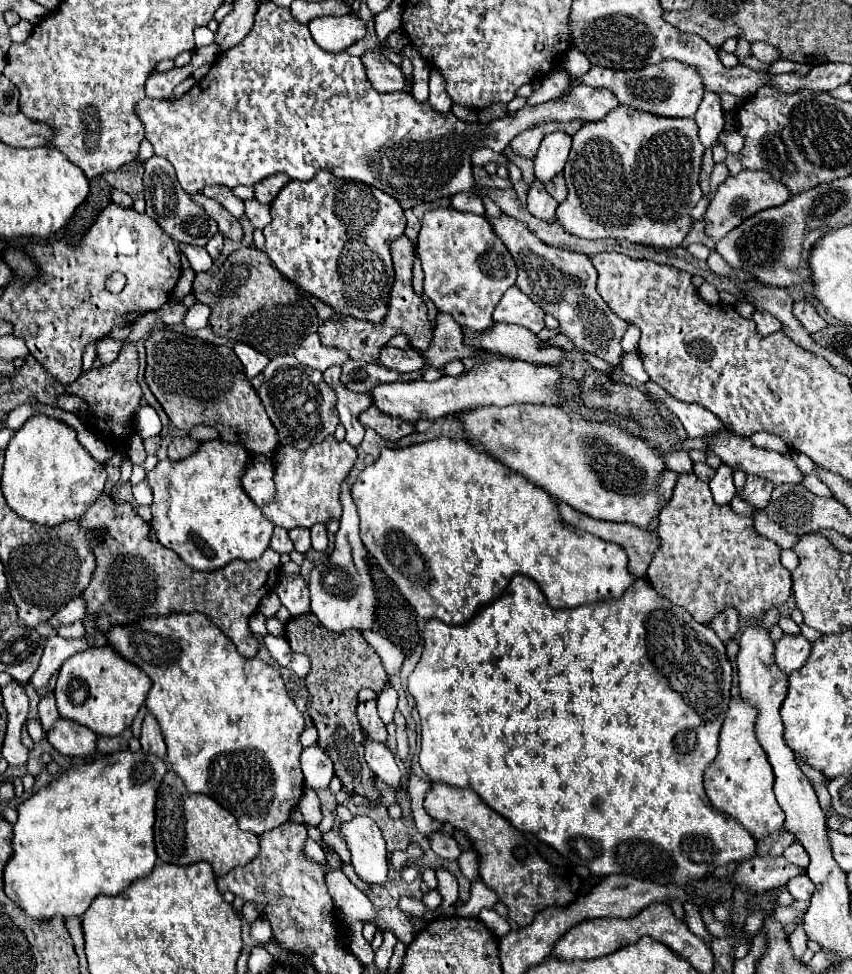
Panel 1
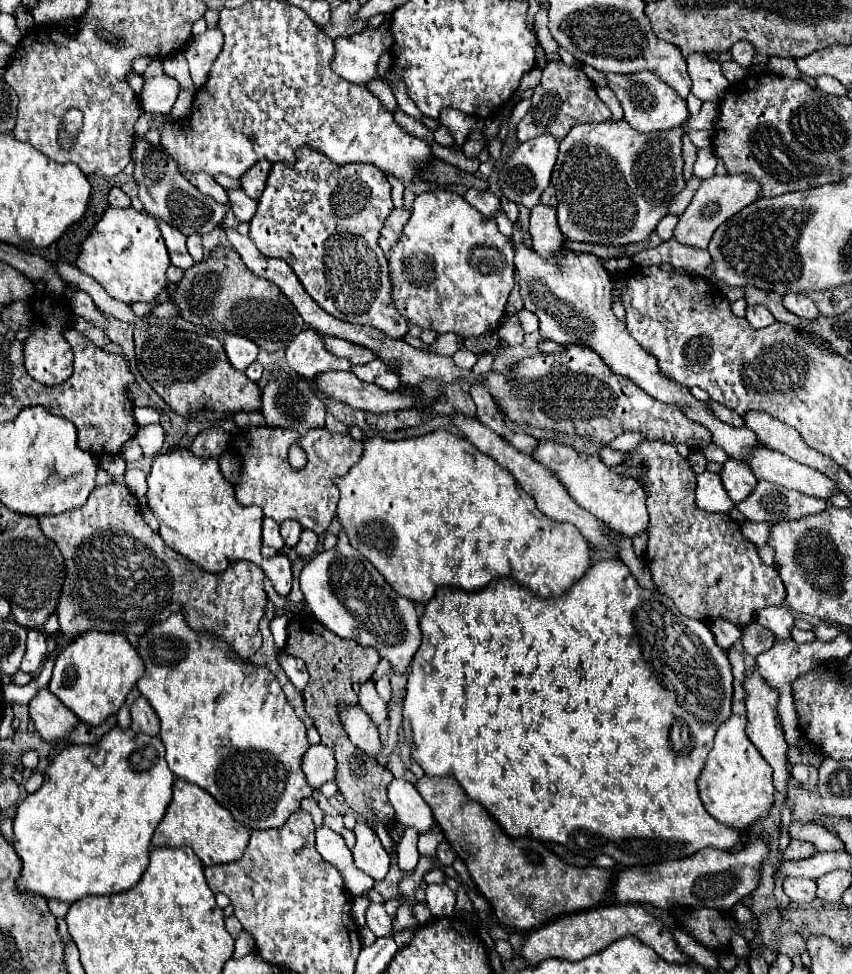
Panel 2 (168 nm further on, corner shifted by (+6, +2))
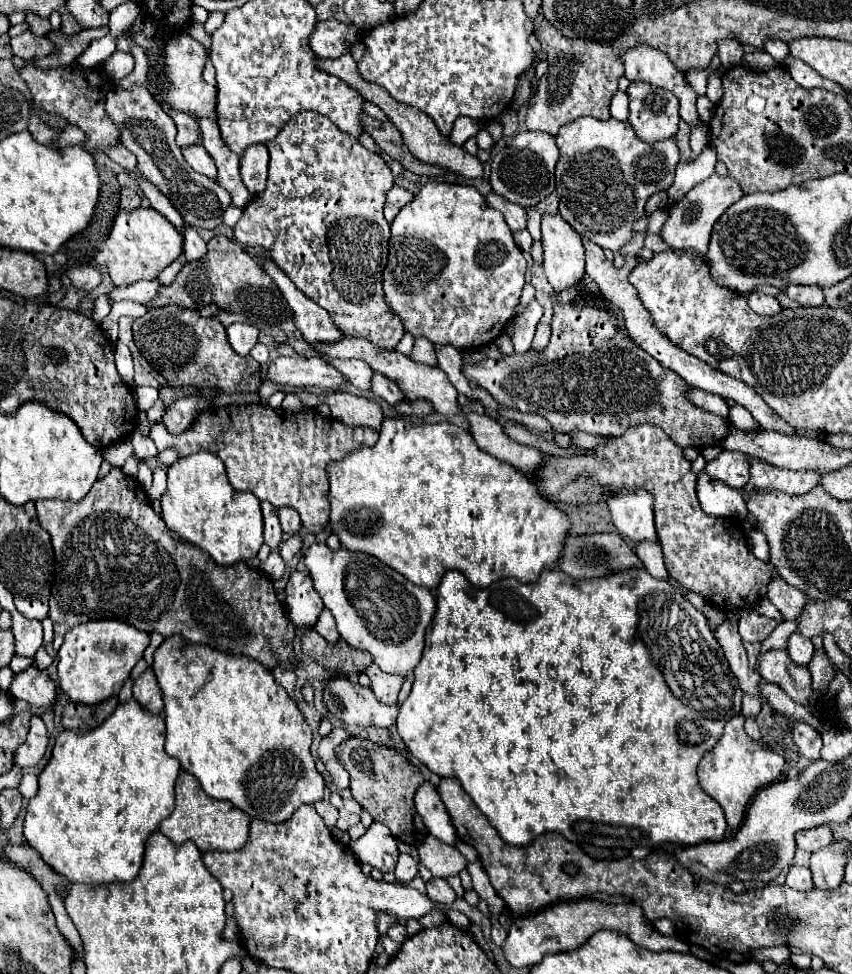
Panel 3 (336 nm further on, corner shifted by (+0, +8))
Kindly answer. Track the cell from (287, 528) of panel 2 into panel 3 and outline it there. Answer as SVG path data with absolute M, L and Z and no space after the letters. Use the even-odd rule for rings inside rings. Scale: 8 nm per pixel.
M279 508L277 510L279 514L279 524L281 524L281 530L285 534L297 534L301 530L301 520L297 516L297 512L293 512L293 508Z

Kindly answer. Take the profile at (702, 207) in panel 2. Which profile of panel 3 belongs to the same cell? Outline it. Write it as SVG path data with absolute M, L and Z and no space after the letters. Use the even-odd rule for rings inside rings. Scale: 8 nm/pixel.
M713 174L711 178L699 182L693 190L689 190L679 202L675 202L669 210L669 218L663 224L659 236L663 238L663 242L669 248L675 250L695 250L701 256L705 256L707 252L707 244L709 244L709 236L711 236L711 228L717 222L717 218L739 198L743 196L743 190L739 188L739 184L731 178L731 176L717 176Z

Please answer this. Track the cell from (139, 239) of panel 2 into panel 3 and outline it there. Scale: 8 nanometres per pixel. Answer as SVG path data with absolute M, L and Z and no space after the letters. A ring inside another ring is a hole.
M137 208L131 212L119 210L109 238L101 244L95 262L107 270L115 286L129 286L139 280L155 280L157 274L177 260L183 252L183 236L169 220L153 208Z

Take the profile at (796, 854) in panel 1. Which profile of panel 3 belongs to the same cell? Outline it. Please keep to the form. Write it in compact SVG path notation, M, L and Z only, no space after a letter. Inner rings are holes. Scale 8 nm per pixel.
M825 824L825 826L817 826L811 830L797 832L795 840L797 840L797 848L801 848L805 852L817 852L817 850L821 850L833 842L833 832Z

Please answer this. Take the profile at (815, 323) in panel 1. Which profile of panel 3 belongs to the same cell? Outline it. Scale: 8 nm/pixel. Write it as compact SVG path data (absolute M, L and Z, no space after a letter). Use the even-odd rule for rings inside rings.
M787 286L787 296L801 306L823 306L823 292L819 286Z

